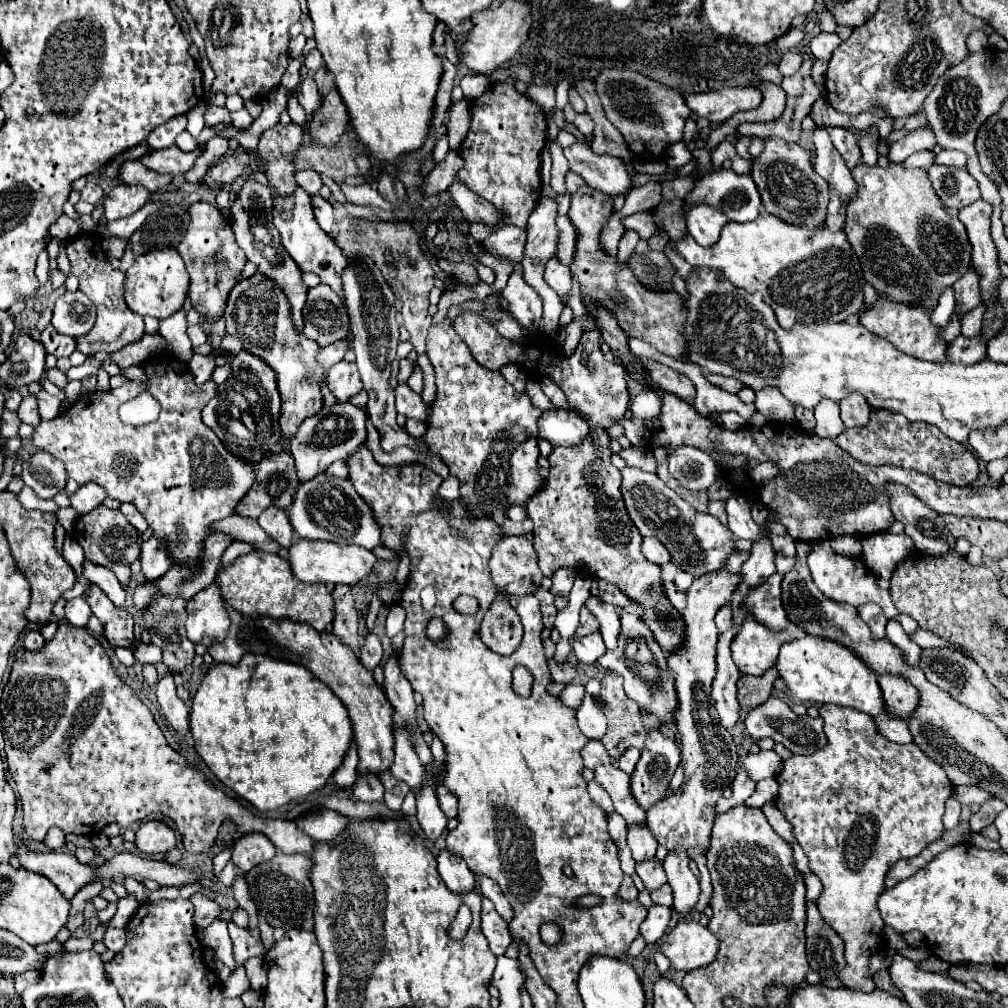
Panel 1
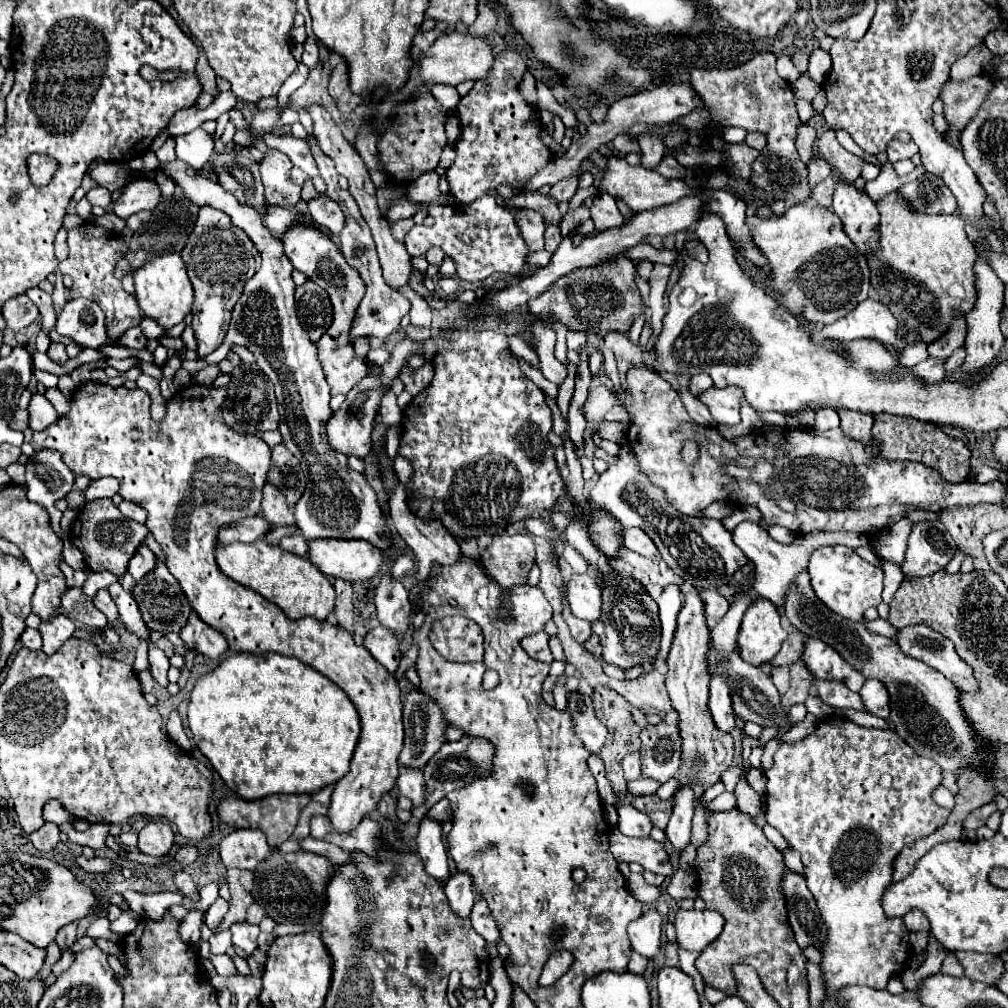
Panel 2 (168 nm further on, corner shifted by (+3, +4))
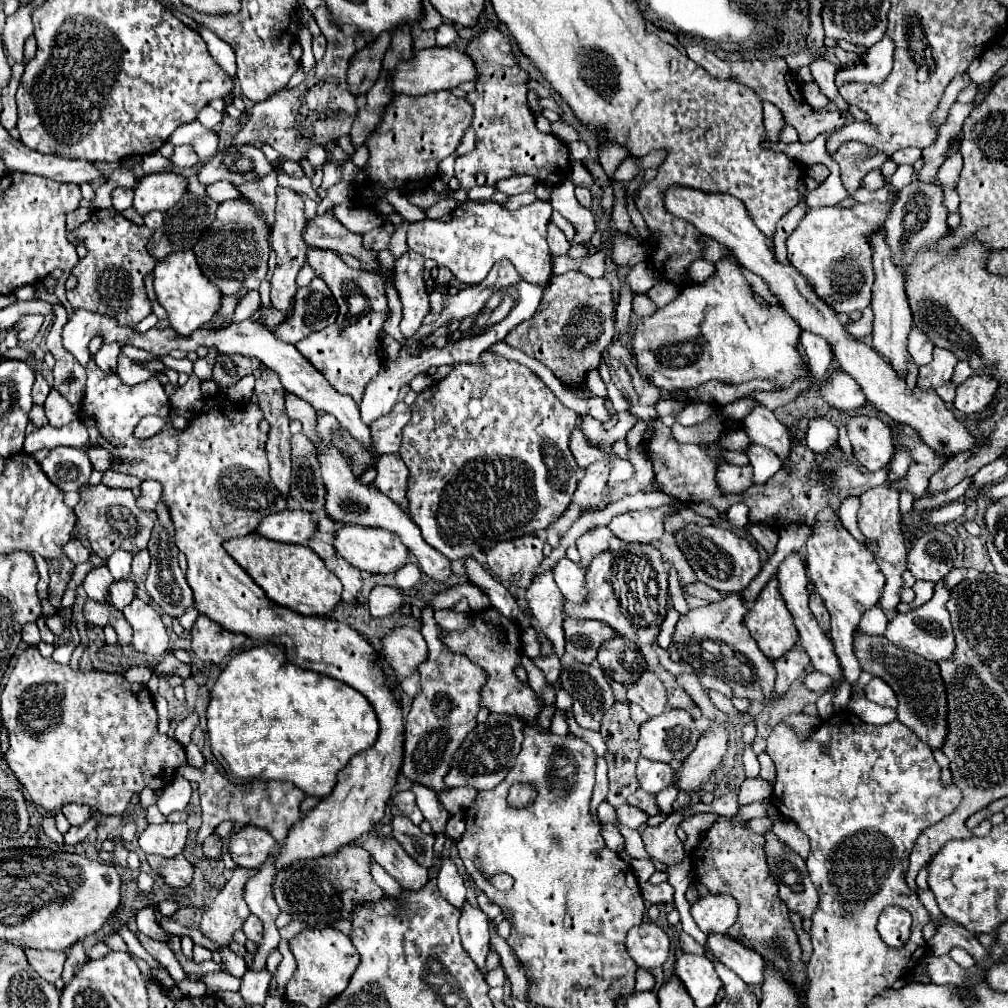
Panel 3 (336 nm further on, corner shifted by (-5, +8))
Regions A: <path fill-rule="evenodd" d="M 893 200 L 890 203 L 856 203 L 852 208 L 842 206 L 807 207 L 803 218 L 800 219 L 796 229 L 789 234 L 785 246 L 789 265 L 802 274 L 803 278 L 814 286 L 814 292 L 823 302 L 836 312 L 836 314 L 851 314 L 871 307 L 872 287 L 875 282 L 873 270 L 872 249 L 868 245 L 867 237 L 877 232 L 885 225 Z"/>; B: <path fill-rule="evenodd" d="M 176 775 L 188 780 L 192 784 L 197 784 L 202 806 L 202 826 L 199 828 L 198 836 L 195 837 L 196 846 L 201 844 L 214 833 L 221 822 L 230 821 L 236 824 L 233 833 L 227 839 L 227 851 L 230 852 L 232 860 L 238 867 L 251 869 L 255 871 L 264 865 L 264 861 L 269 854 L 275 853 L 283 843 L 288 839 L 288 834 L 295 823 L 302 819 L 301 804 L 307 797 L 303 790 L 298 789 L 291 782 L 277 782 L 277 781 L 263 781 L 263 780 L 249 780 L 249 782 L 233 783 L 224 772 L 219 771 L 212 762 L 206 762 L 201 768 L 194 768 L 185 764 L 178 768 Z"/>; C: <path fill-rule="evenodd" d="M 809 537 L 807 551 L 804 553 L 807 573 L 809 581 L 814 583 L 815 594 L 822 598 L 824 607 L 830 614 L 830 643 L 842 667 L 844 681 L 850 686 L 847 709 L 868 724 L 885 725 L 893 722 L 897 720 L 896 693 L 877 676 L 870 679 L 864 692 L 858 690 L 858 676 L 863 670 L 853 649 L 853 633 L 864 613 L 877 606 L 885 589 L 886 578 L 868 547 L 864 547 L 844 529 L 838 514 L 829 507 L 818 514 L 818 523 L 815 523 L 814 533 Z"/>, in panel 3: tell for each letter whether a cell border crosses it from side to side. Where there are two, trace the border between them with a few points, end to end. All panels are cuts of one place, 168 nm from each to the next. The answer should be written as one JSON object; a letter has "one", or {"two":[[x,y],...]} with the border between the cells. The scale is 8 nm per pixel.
{"A":"one","B":{"two":[[237,827],[248,824],[262,827],[280,845]]},"C":{"two":[[865,691],[865,695],[870,700],[896,709]]}}

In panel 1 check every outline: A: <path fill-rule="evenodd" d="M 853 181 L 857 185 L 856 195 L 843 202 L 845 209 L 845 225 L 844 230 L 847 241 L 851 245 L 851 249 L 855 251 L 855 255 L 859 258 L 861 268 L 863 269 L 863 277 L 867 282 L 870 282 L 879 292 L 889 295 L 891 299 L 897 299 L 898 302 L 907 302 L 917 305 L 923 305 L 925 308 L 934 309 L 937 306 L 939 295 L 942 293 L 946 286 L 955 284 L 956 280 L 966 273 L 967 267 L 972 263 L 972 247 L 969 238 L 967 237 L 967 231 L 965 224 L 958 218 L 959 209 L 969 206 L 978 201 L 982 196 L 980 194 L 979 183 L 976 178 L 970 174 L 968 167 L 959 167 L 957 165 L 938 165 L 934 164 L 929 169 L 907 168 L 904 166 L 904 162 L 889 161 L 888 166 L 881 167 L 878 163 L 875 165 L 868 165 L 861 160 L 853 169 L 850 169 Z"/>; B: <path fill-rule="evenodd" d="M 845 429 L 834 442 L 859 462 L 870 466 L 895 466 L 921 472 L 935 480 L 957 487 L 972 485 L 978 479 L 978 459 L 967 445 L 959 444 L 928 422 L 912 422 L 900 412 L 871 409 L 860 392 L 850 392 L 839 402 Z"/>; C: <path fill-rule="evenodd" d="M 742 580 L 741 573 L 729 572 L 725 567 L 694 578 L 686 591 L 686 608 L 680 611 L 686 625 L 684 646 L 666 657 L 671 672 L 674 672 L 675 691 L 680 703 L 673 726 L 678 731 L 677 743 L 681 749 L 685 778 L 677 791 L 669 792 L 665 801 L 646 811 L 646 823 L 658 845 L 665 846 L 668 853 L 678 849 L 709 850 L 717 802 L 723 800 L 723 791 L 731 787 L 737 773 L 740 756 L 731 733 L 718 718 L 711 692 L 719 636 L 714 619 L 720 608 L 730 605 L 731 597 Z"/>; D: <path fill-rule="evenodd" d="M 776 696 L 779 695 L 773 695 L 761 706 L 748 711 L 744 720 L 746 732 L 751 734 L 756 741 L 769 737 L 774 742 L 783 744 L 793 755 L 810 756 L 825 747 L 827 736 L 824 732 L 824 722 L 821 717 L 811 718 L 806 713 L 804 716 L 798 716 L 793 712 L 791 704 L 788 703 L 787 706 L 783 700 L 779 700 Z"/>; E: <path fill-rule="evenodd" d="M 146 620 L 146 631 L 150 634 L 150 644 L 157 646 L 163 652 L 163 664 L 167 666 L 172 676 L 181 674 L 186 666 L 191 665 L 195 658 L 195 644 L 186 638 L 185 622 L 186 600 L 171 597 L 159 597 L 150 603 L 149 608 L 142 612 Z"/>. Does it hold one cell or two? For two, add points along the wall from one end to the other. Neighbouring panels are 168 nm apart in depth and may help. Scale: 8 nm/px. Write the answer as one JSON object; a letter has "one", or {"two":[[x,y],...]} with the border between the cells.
{"A":{"two":[[927,169],[928,178],[936,196],[946,206],[958,210]]},"B":{"two":[[872,409],[868,414],[868,419],[861,425],[845,427]]},"C":"one","D":"one","E":"one"}

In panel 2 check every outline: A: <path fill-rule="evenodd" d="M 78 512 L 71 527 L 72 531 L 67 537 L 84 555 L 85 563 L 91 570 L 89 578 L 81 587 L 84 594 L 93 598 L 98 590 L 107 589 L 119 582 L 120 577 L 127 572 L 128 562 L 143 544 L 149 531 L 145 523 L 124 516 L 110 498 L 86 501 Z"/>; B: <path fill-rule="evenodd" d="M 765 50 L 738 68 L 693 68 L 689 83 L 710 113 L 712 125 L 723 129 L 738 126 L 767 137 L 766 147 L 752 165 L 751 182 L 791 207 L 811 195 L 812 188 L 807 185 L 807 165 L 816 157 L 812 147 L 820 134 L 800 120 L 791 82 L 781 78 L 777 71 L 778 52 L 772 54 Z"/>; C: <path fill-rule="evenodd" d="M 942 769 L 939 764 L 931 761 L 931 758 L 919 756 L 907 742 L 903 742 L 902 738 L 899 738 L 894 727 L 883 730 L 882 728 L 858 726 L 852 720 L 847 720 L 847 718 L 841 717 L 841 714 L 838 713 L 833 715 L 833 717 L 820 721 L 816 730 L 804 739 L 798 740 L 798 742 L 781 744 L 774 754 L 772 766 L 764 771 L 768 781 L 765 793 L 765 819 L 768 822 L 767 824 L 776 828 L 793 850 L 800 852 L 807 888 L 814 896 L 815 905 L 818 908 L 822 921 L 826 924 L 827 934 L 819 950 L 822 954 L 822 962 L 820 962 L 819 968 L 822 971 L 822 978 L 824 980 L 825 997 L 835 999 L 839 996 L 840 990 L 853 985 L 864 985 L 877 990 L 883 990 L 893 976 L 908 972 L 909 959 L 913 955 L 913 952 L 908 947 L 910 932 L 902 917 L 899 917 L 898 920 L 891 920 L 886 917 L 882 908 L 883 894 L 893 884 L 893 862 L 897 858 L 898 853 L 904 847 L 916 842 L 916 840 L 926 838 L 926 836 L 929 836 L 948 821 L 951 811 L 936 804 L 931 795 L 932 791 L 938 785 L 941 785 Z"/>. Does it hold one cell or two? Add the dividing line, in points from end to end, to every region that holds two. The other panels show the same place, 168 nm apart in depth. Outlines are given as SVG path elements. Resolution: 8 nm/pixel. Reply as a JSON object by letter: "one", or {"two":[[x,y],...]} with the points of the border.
{"A":{"two":[[91,571],[108,569],[118,579]]},"B":{"two":[[803,124],[797,129],[795,148],[798,156],[807,164]]},"C":"one"}

